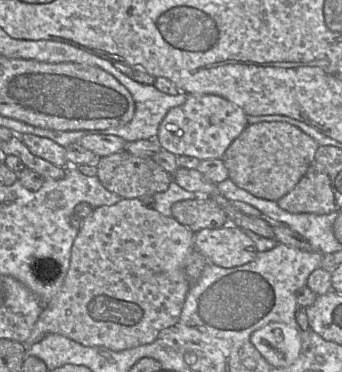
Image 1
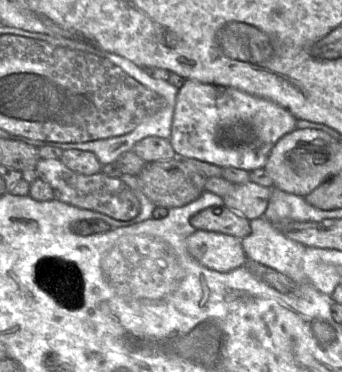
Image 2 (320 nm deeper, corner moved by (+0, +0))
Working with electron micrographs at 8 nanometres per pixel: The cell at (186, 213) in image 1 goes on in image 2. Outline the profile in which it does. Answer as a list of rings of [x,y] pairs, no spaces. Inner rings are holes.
[[[225,206],[206,208],[189,220],[196,230],[219,232],[239,239],[251,232],[250,220]]]

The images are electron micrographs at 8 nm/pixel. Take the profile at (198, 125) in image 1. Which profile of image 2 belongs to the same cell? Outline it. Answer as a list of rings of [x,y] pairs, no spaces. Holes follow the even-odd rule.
[[[192,79],[179,89],[172,119],[169,141],[177,157],[248,172],[263,168],[279,139],[297,129],[292,113],[271,100]]]

